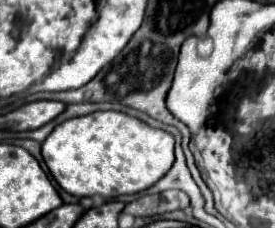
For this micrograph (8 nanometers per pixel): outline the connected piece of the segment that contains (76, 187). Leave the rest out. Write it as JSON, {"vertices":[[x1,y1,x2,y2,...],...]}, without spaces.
{"vertices":[[95,111,59,123,43,141,41,153,51,175,67,193,75,197,101,195,103,199,115,199,157,183,175,161,173,145,173,135,137,117,121,111]]}

